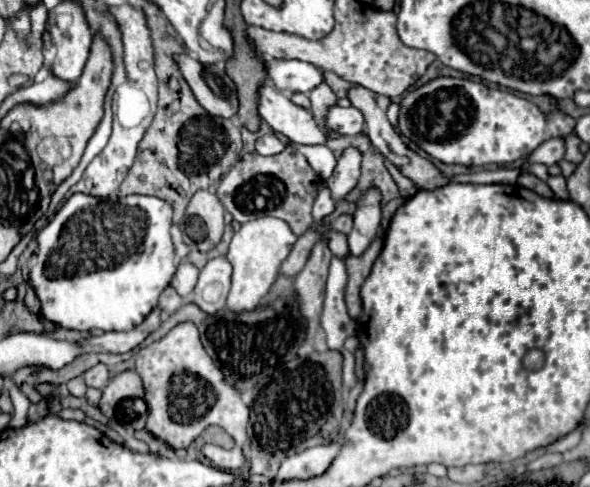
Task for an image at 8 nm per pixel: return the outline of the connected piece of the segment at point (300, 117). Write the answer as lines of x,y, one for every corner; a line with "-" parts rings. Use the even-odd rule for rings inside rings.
269,83
259,87
259,115
269,123
269,127
287,137
293,143
319,145
325,143
325,133
315,123
313,115
295,105
283,93
275,91

